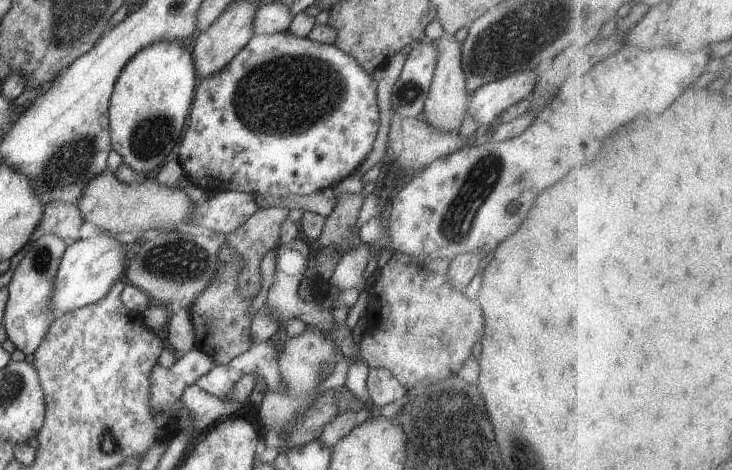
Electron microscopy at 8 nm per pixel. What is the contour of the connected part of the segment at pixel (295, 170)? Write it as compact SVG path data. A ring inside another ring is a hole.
M290 31L274 34L264 34L264 36L254 35L248 44L238 52L226 68L197 81L196 92L194 92L194 102L190 108L190 122L188 128L184 130L180 144L178 146L178 156L183 173L189 182L202 188L206 194L212 192L213 195L222 191L236 191L241 193L270 194L281 198L308 198L324 188L333 189L348 176L358 172L359 166L366 160L366 157L373 148L378 125L380 122L379 109L376 100L376 87L378 77L370 76L361 64L350 54L340 50L335 44L320 44L308 37L297 37Z

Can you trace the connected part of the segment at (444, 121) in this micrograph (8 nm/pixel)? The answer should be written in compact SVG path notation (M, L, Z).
M446 34L433 42L438 48L438 62L424 104L426 124L430 124L438 130L444 130L444 132L458 131L466 118L466 106L470 101L470 94L466 90L466 76L462 68L462 43L455 40L454 35Z

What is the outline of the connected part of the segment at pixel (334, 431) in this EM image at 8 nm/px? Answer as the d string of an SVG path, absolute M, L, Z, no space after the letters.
M367 405L365 408L360 408L358 411L350 410L338 414L334 422L330 422L319 440L326 446L334 446L343 436L346 436L353 428L369 421L376 415L376 409Z

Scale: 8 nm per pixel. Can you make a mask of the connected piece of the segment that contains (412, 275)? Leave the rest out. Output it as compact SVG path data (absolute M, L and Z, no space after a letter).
M393 251L391 258L384 264L384 267L380 269L380 278L378 278L374 284L370 284L370 288L366 290L366 292L369 293L369 303L367 304L365 312L367 322L365 330L363 331L362 340L358 344L360 349L359 354L370 369L380 368L389 370L394 375L394 378L406 388L412 388L412 386L423 388L436 382L442 382L442 380L448 380L448 376L452 376L454 372L458 372L458 370L462 368L462 364L472 356L474 344L480 342L482 336L484 336L484 318L482 318L482 310L480 310L480 304L476 302L476 298L470 300L470 298L466 296L465 291L450 286L450 279L446 274L430 272L430 270L424 266L424 263L424 259L421 257L416 258L416 256L408 256L408 254Z

